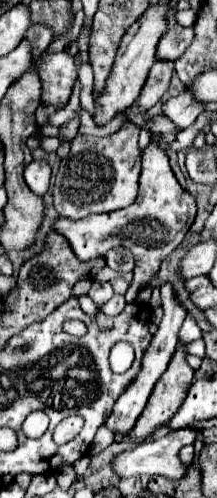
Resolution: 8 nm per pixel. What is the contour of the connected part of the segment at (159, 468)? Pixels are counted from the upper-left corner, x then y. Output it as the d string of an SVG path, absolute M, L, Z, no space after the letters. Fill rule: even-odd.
M195 429L172 431L162 439L140 443L134 449L118 453L112 461L112 471L118 477L162 475L168 479L180 479L186 473L186 465L178 459L178 451L180 447L194 444L196 440Z

